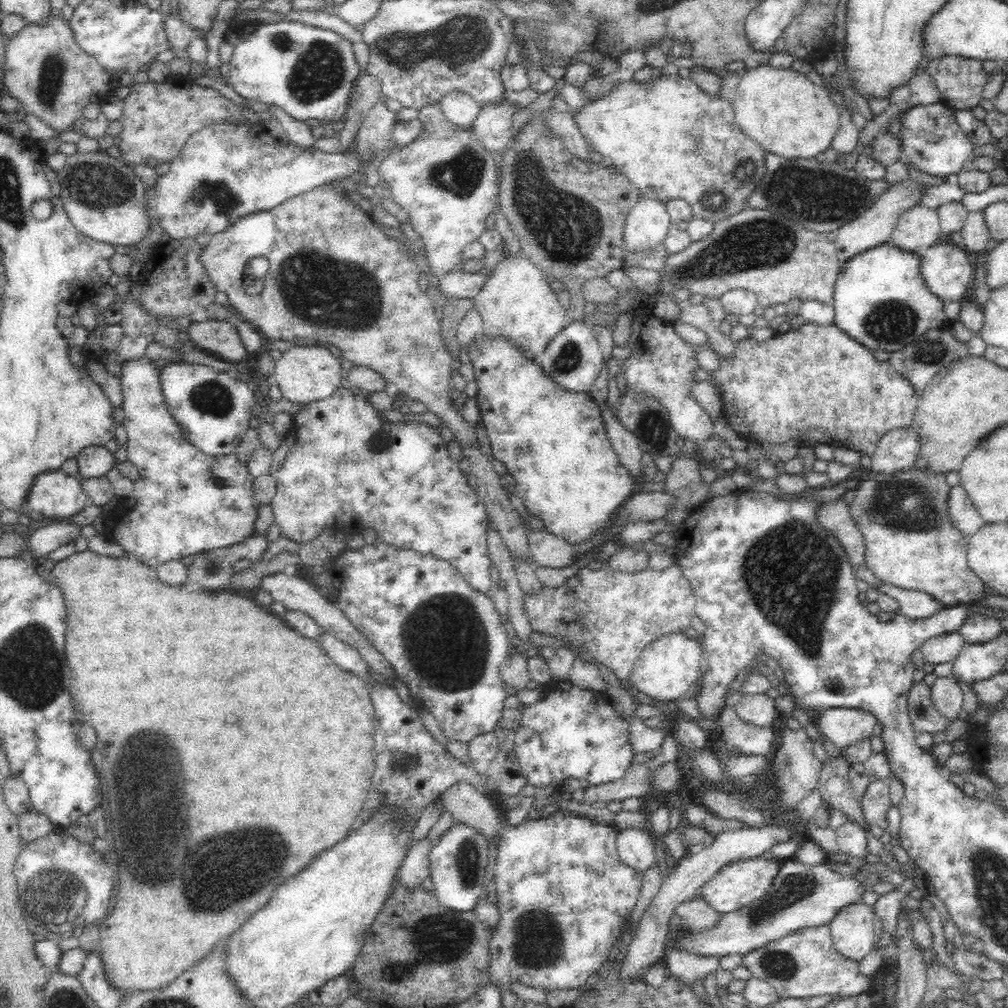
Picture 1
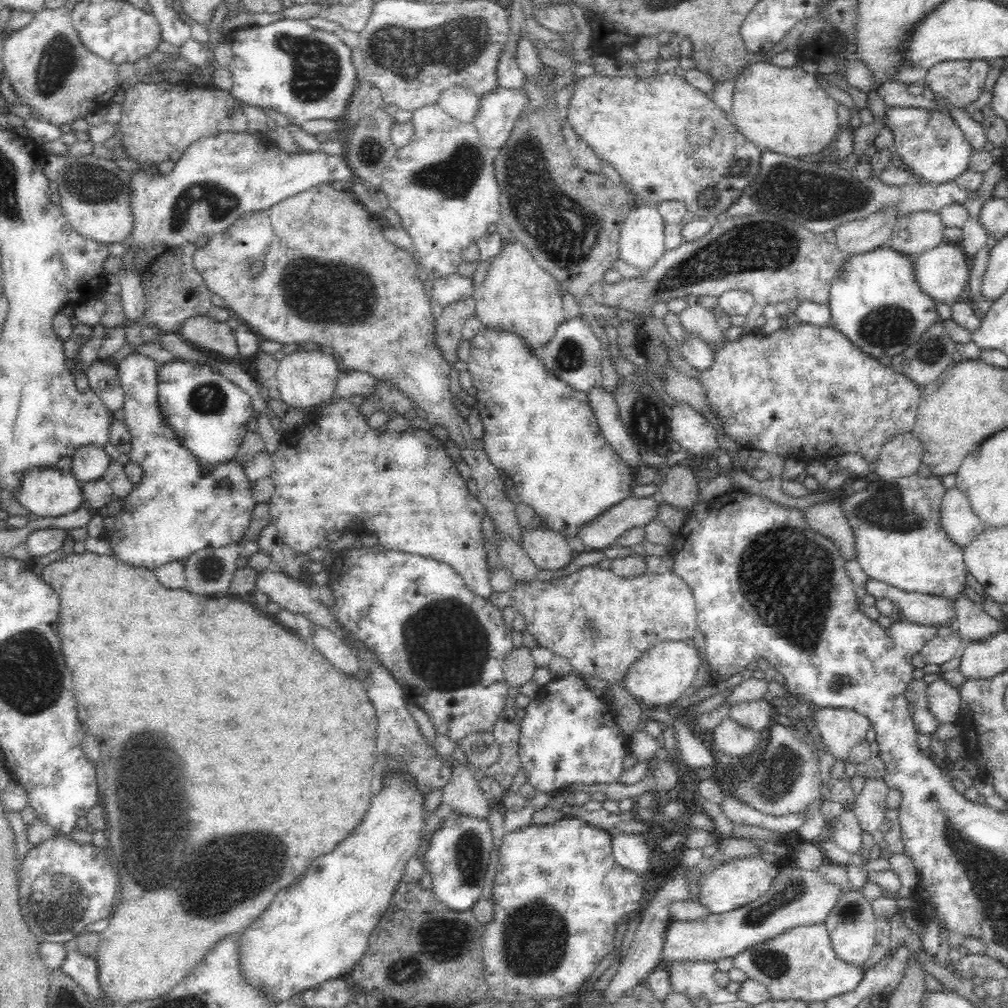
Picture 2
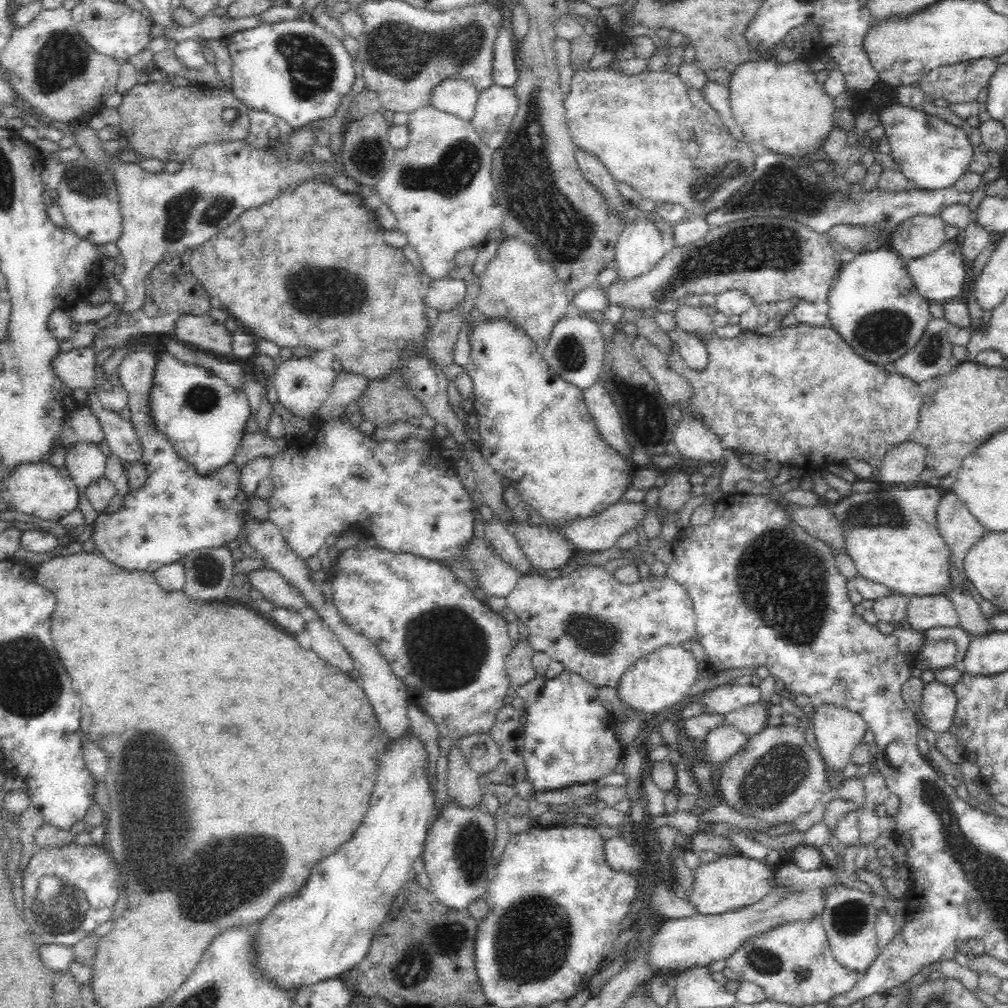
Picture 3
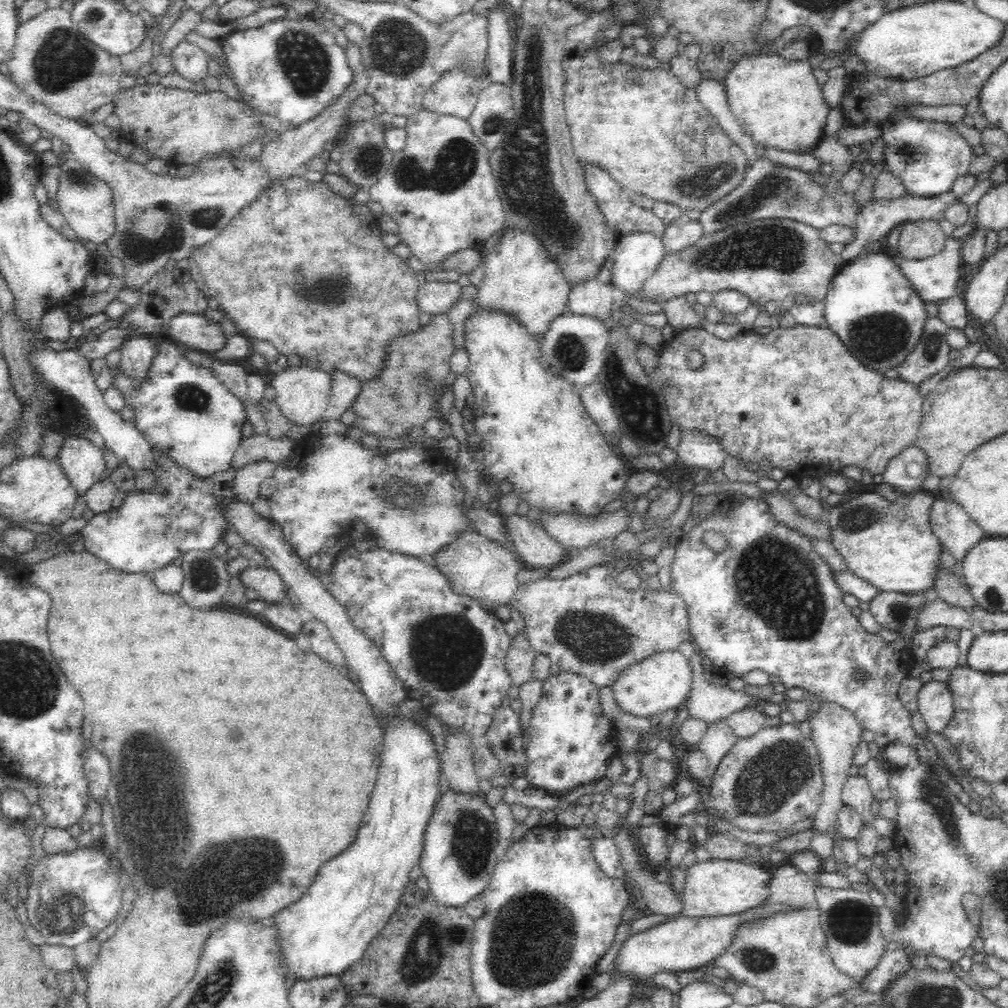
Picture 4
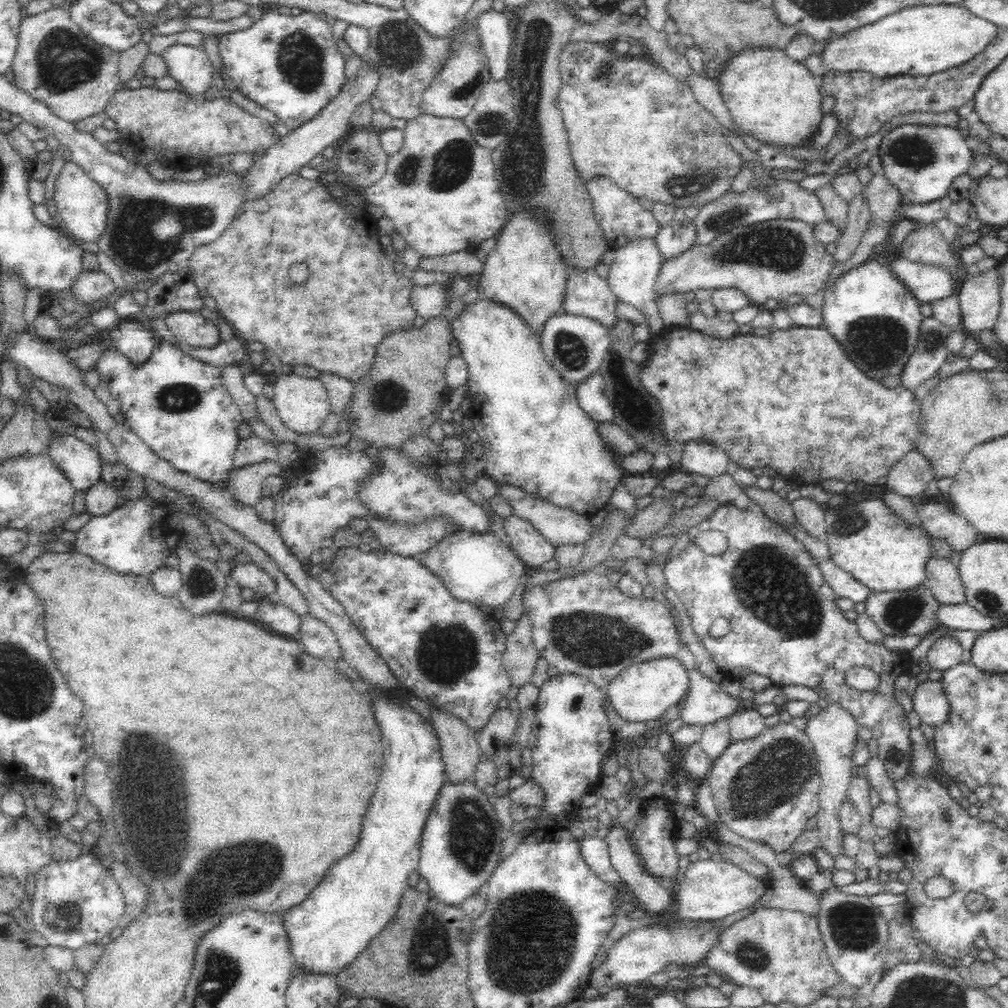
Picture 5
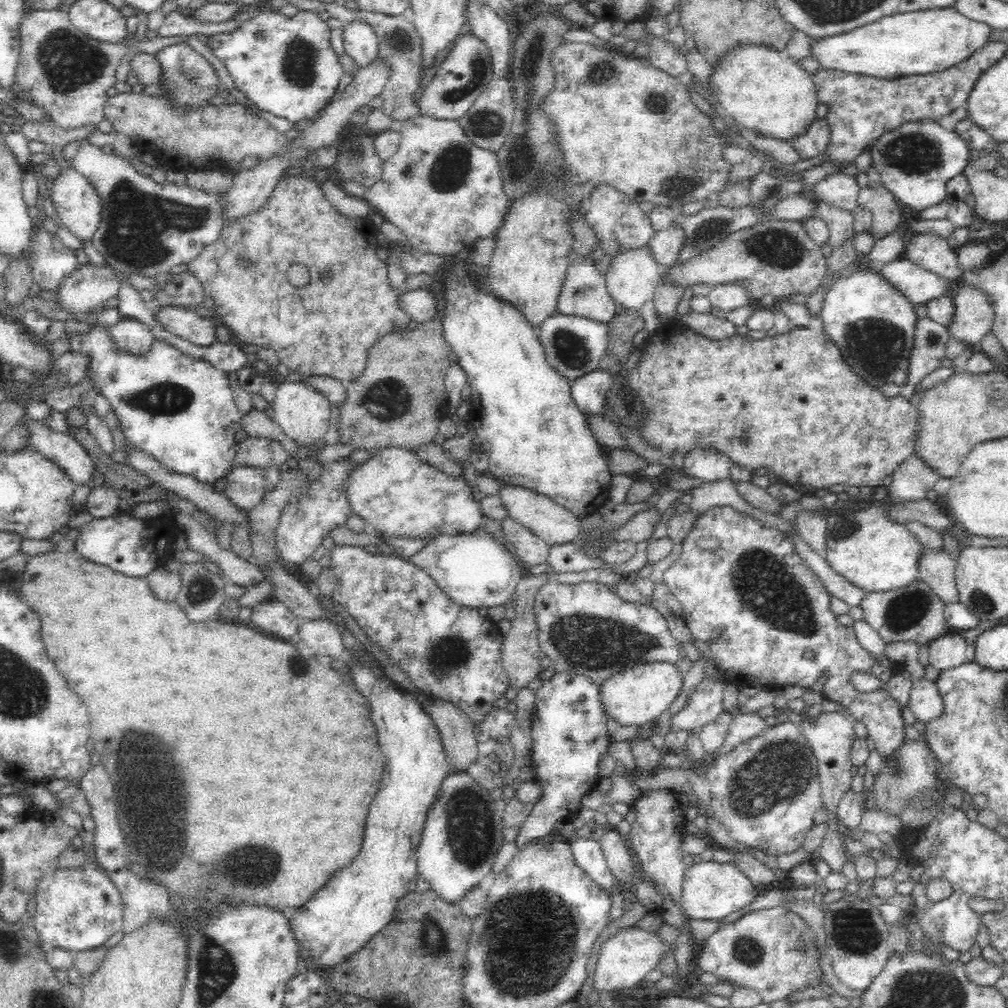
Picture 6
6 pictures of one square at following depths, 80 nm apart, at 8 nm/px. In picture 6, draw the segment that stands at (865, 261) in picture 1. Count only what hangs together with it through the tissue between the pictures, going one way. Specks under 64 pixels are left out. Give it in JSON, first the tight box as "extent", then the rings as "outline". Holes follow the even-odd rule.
{"extent":[819,265,919,387],"outline":[[[874,265],[867,267],[866,270],[852,272],[833,282],[823,296],[819,316],[823,320],[823,329],[838,345],[852,371],[874,387],[882,387],[890,382],[902,386],[906,378],[909,358],[914,350],[915,328],[919,319],[914,311],[914,303],[892,281],[888,281],[881,272],[878,272]]]}

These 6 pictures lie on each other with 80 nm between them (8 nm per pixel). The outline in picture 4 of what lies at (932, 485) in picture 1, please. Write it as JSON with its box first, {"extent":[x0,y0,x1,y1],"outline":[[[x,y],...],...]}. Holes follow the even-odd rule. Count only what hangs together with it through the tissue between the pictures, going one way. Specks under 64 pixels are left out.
{"extent":[826,490,944,595],"outline":[[[914,490],[911,492],[897,492],[898,496],[894,500],[888,500],[884,496],[880,496],[876,492],[862,492],[842,504],[837,504],[835,508],[832,508],[826,516],[827,522],[832,525],[833,529],[833,540],[832,544],[840,553],[840,556],[845,560],[847,564],[847,570],[852,571],[856,576],[870,582],[870,584],[882,589],[883,591],[900,592],[904,594],[920,594],[920,592],[929,593],[933,595],[934,586],[936,586],[936,580],[938,580],[938,572],[940,572],[940,556],[944,552],[943,545],[940,543],[938,536],[932,531],[932,525],[930,525],[930,512],[932,506],[936,501],[935,492],[928,492],[928,490]]]}

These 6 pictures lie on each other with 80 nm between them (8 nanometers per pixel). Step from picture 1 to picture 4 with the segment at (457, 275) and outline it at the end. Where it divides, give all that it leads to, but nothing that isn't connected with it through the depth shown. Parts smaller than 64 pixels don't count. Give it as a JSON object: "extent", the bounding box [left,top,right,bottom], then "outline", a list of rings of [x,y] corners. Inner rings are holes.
{"extent":[416,282,462,315],"outline":[[[422,282],[416,300],[421,312],[437,315],[446,313],[462,299],[460,282]]]}

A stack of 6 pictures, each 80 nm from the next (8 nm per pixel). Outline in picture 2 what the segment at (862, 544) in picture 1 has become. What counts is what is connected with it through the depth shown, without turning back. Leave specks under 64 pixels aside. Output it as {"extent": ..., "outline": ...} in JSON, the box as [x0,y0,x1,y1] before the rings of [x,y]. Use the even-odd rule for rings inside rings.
{"extent":[803,502,857,560],"outline":[[[841,502],[818,503],[804,508],[803,512],[813,530],[830,538],[846,559],[857,560],[856,534],[846,518]]]}

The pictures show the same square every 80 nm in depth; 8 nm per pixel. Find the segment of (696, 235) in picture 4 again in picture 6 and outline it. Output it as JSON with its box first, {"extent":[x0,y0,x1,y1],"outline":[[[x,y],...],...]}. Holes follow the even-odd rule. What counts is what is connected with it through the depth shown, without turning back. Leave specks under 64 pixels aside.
{"extent":[649,220,686,268],"outline":[[[675,220],[668,228],[657,230],[649,241],[656,261],[663,268],[678,261],[680,250],[684,248],[684,242],[686,242],[686,229],[678,227]]]}

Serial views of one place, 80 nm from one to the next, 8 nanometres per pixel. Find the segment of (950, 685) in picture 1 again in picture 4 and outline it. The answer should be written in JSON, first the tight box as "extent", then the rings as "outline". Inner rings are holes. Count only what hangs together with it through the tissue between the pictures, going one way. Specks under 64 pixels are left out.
{"extent":[918,680,954,733],"outline":[[[931,680],[918,692],[918,710],[931,732],[942,733],[954,716],[952,691],[945,682]]]}

